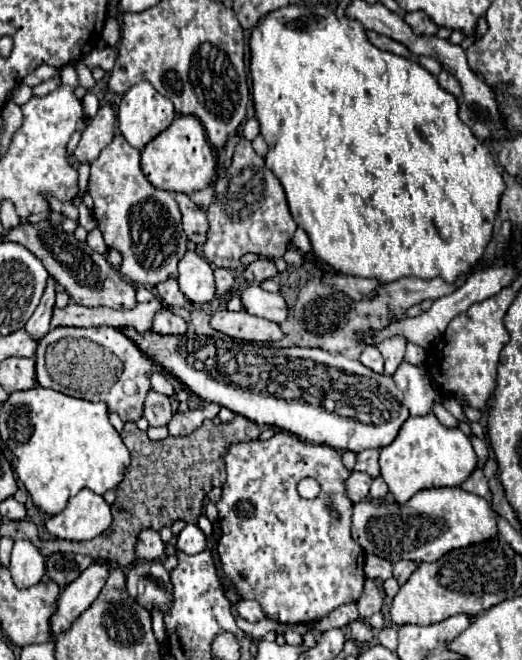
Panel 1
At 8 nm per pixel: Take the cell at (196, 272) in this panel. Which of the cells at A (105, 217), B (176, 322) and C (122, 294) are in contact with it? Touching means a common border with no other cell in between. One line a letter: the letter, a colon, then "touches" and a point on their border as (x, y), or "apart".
A: touches (178, 263)
B: apart
C: apart

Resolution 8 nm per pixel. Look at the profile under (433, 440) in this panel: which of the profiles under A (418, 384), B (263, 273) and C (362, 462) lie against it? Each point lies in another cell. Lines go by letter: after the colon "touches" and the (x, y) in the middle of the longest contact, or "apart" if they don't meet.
A: touches (421, 415)
B: apart
C: touches (378, 462)

